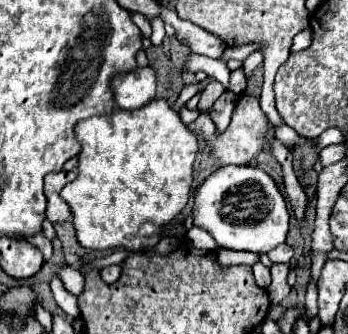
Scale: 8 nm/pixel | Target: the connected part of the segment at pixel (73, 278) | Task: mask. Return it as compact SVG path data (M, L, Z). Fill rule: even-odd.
M60 267L58 269L58 277L64 283L64 289L68 293L72 293L74 297L78 297L84 291L84 275L78 269L72 267Z

